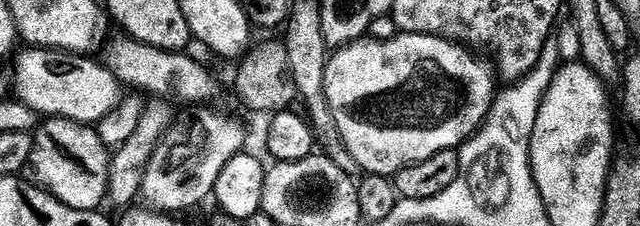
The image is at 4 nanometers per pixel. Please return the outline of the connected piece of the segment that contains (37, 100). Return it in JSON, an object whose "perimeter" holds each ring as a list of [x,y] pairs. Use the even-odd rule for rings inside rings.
{"perimeter":[[[29,47],[24,50],[26,53],[18,52],[17,75],[19,77],[19,99],[27,107],[31,107],[44,115],[46,118],[66,117],[72,121],[78,121],[80,125],[96,126],[97,122],[103,120],[122,104],[121,91],[123,85],[118,81],[113,70],[108,64],[92,61],[94,58],[89,55],[78,55],[76,53],[63,53],[56,49],[38,49]]]}

